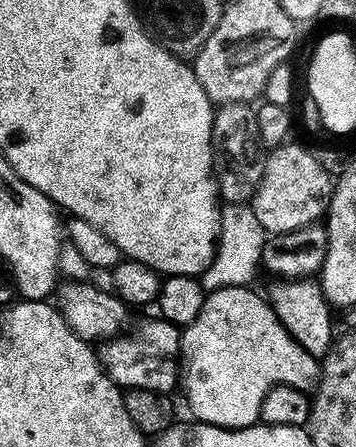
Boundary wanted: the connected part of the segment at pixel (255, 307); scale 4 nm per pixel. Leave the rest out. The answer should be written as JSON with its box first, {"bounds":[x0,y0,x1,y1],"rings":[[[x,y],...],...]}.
{"bounds":[179,286,321,430],"rings":[[[246,286],[223,287],[210,290],[199,308],[199,316],[181,330],[179,355],[179,386],[185,389],[185,402],[194,419],[212,426],[225,426],[228,430],[244,430],[261,417],[263,396],[272,386],[290,386],[306,392],[316,391],[321,380],[321,363],[315,355],[307,352],[283,328],[272,306]]]}

